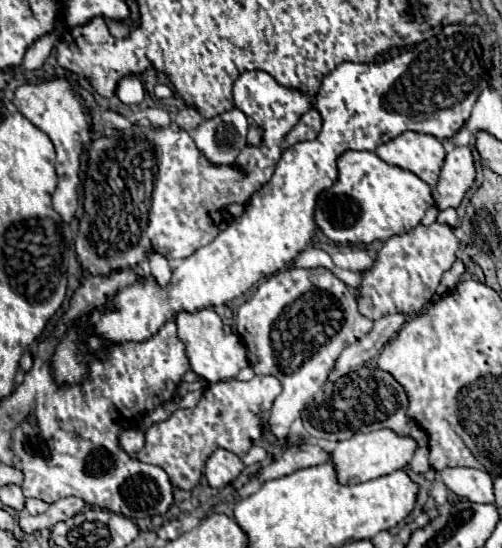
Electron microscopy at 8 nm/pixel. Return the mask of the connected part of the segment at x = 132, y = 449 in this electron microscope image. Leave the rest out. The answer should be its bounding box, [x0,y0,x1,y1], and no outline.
[119,428,145,454]

